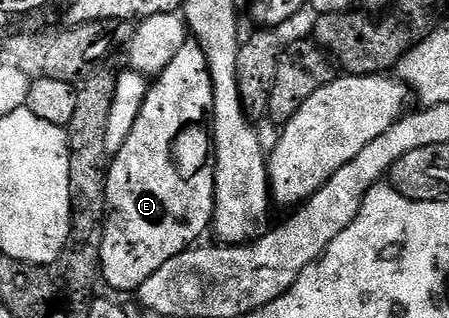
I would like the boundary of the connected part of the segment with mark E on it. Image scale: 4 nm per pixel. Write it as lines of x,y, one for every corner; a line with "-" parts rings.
194,41
186,42
174,61
166,65
160,75
155,76
153,85
144,96
144,104
138,113
138,121
130,129
130,137
120,150
111,156
106,181
108,213
104,223
104,236
100,249
99,274
116,291
139,292
140,287
170,257
187,251
196,239
212,225
214,209
214,173
216,160
212,146
212,106
214,89
208,72
208,62
202,49

